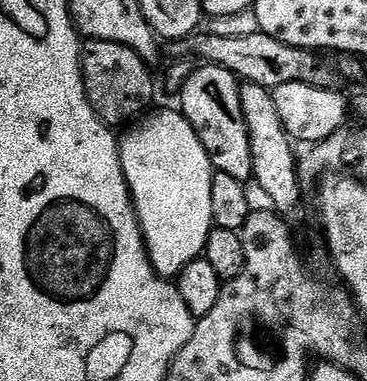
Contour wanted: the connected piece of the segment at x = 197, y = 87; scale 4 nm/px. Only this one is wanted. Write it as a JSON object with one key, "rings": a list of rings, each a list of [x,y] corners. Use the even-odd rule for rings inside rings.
{"rings":[[[205,63],[199,64],[191,72],[180,92],[180,112],[192,123],[200,143],[204,143],[204,151],[208,151],[208,159],[214,164],[215,170],[224,175],[232,175],[232,179],[243,183],[251,180],[254,164],[252,163],[252,151],[250,150],[250,136],[244,119],[244,107],[240,103],[240,91],[242,85],[238,76],[224,67],[216,67]]]}

